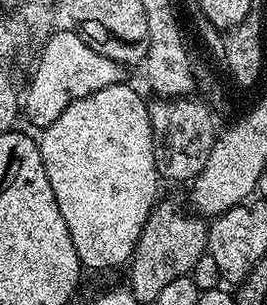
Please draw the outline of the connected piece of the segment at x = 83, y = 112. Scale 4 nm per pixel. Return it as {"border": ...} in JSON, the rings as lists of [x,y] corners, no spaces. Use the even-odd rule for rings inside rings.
{"border":[[[116,84],[106,86],[97,92],[93,92],[84,98],[78,98],[76,102],[71,102],[53,124],[49,124],[42,131],[43,138],[38,139],[39,151],[45,164],[45,172],[49,176],[49,184],[53,188],[53,196],[57,200],[57,208],[61,208],[61,216],[65,216],[65,228],[69,228],[69,236],[73,240],[73,248],[77,248],[77,256],[84,267],[91,270],[111,270],[114,266],[126,267],[130,263],[131,255],[135,253],[137,240],[142,236],[147,217],[157,205],[155,193],[159,190],[161,179],[155,173],[155,157],[153,156],[153,132],[151,131],[151,121],[147,111],[148,103],[143,102],[143,98],[128,84]]]}

